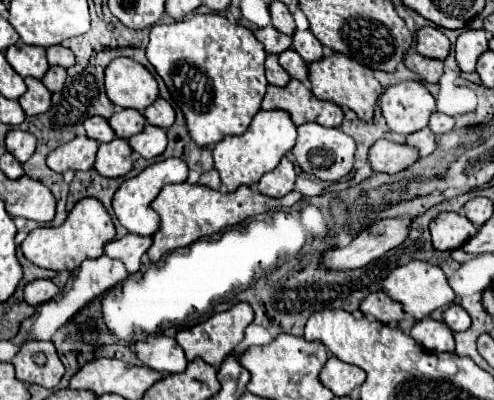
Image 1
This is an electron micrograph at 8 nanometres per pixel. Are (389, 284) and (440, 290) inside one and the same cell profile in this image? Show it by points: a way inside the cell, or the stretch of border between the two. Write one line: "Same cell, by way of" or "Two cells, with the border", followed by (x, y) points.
Same cell, by way of (414, 290)

